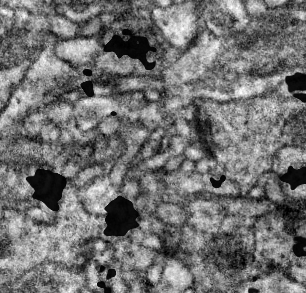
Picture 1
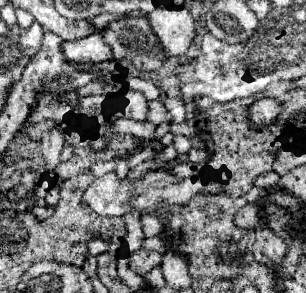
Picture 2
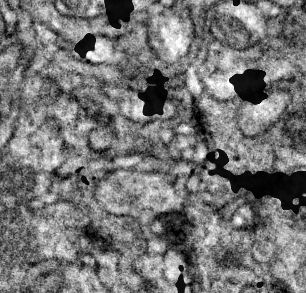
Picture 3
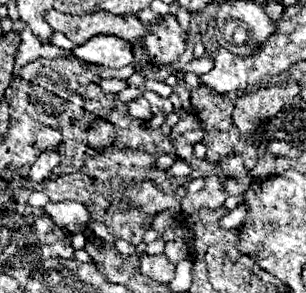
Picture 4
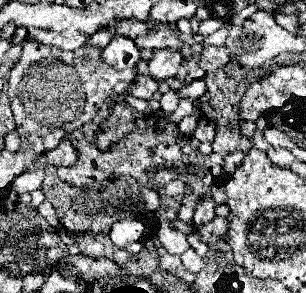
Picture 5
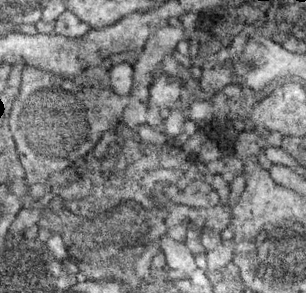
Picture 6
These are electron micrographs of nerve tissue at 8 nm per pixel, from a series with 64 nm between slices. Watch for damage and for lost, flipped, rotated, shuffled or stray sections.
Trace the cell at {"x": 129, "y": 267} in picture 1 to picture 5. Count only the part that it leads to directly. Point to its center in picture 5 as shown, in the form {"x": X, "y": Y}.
{"x": 171, "y": 264}

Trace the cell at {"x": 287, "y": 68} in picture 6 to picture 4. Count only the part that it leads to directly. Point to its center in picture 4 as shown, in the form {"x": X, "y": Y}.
{"x": 240, "y": 26}

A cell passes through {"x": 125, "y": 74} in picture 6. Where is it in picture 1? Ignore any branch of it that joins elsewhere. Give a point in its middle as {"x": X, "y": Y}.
{"x": 79, "y": 53}

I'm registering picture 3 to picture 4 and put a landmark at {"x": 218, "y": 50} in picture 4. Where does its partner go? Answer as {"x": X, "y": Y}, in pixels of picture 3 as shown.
{"x": 221, "y": 52}

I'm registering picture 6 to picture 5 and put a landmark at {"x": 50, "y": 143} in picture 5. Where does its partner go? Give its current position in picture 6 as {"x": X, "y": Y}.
{"x": 54, "y": 172}

